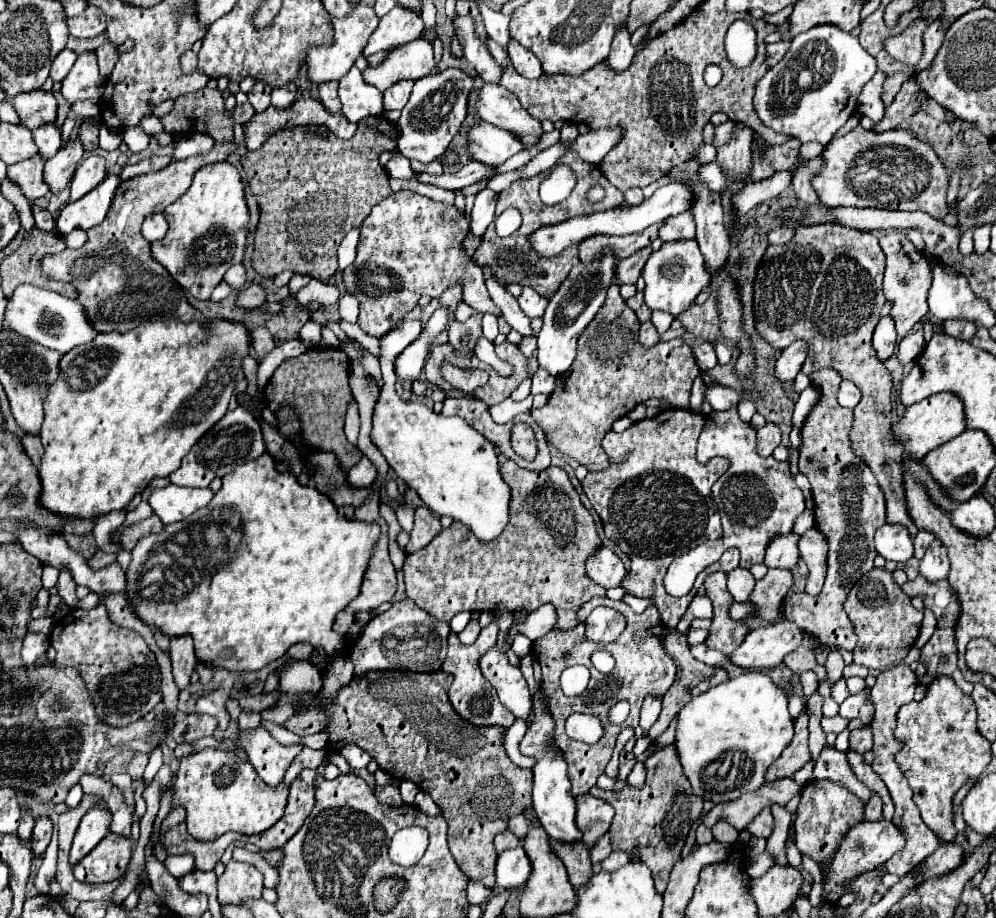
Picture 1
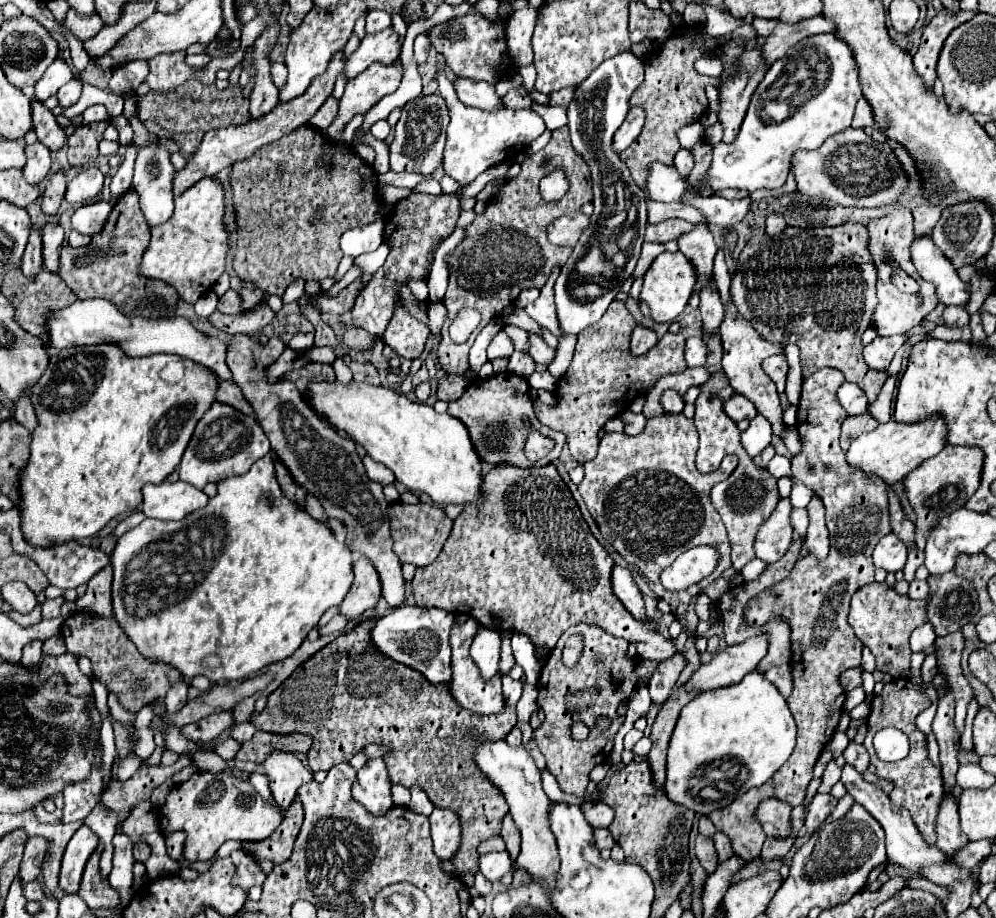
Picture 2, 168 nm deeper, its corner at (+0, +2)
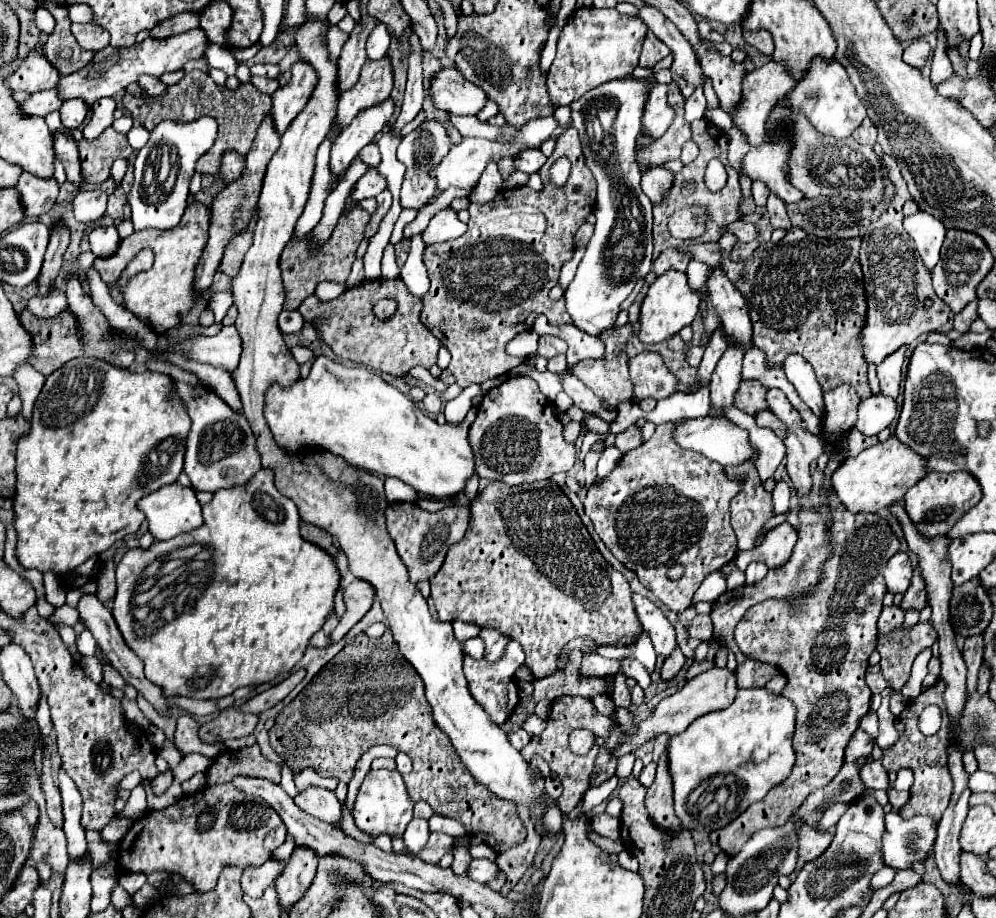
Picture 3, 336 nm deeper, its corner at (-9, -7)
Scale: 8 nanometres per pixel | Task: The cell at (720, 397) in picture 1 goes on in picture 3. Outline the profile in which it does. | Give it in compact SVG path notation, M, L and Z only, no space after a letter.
M763 410L763 412L759 412L759 414L755 416L755 422L757 422L757 426L771 428L779 438L787 436L787 426L785 426L785 424L771 412L771 410Z

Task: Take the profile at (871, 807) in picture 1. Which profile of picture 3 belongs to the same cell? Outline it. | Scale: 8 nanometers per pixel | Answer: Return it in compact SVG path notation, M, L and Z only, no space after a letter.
M799 824L799 860L803 862L811 862L815 858L819 858L827 846L831 844L833 836L825 830L815 830L815 828L809 828L805 824Z

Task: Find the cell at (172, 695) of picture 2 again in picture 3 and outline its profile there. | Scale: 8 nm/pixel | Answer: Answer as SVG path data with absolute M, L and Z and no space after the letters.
M183 714L177 718L177 730L175 730L175 736L173 736L173 742L175 742L175 748L181 752L181 756L187 756L187 754L203 754L207 758L215 758L221 750L219 746L215 744L203 744L199 740L199 724L193 720L191 714Z

